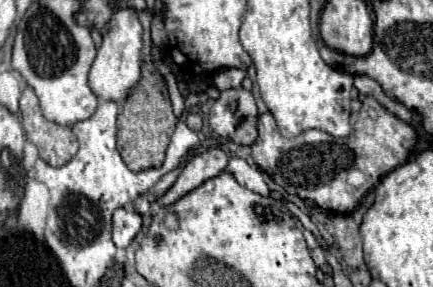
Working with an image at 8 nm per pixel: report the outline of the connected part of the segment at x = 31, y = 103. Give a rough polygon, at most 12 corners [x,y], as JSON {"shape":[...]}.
{"shape":[[31,87],[21,95],[21,121],[29,141],[51,165],[77,153],[71,127],[51,123]]}

